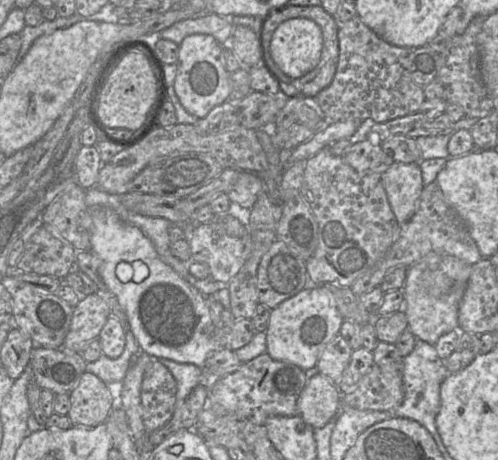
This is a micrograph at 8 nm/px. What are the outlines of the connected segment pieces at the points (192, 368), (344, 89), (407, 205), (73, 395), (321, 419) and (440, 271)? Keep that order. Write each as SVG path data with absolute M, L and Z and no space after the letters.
M161 358L160 361L169 369L176 380L176 407L180 407L186 401L191 391L197 385L208 385L208 377L200 367L189 363L179 363L166 358Z
M356 15L345 24L339 23L339 56L334 78L311 103L327 122L371 119L384 123L418 112L425 101L423 87L415 84L406 70L411 49L386 42L362 23Z
M393 163L382 174L390 207L399 224L414 215L424 188L419 163Z
M85 371L77 387L69 393L71 408L67 414L74 427L95 427L105 423L112 411L109 387L96 375Z
M320 373L310 374L297 400L298 415L314 429L324 427L341 409L342 394Z
M430 252L407 269L404 284L403 311L408 330L426 343L435 345L438 339L458 329L458 309L463 298L472 266L447 254Z

